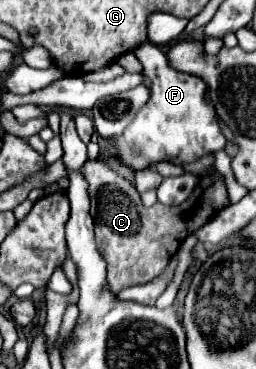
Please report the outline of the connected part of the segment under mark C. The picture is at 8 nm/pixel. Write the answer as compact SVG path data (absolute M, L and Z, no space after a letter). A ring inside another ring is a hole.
M90 160L84 164L84 178L90 184L90 214L96 224L96 246L108 264L106 284L112 294L122 288L154 280L166 268L184 238L204 226L208 216L212 216L218 208L228 206L224 182L216 172L202 176L192 198L188 198L182 206L160 206L158 202L152 208L144 208L134 184L120 178L104 162Z

